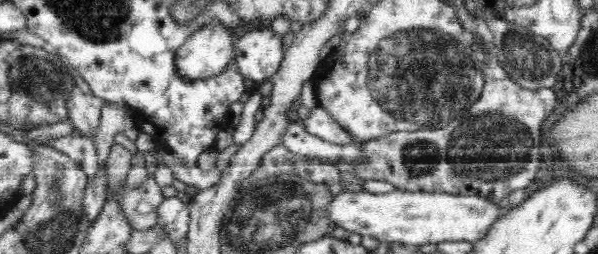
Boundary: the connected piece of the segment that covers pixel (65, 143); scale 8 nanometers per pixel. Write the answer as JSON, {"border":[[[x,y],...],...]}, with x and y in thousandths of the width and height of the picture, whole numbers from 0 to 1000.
{"border":[[[130,528],[110,531],[87,547],[80,571],[95,587],[95,594],[105,594],[119,618],[119,626],[134,642],[135,665],[149,697],[156,697],[157,681],[164,669],[166,626],[162,618],[162,591],[157,575],[152,543],[145,547]]]}

